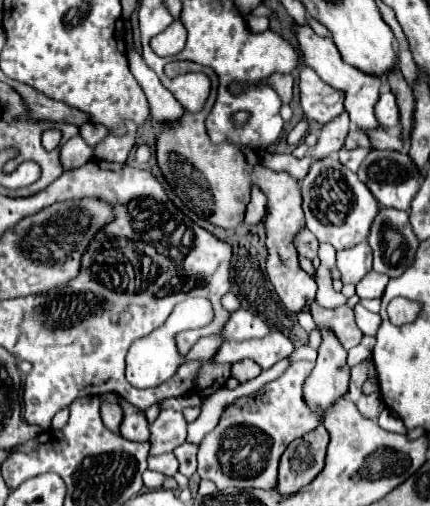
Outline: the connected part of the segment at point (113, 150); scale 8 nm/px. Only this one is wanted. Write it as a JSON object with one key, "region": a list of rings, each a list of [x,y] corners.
{"region":[[[127,123],[127,129],[129,129],[129,133],[127,133],[125,137],[117,137],[117,135],[109,133],[107,139],[101,141],[101,143],[95,147],[95,157],[105,159],[105,161],[125,163],[125,161],[127,161],[127,155],[129,155],[129,149],[131,149],[133,143],[135,143],[137,125]]]}

